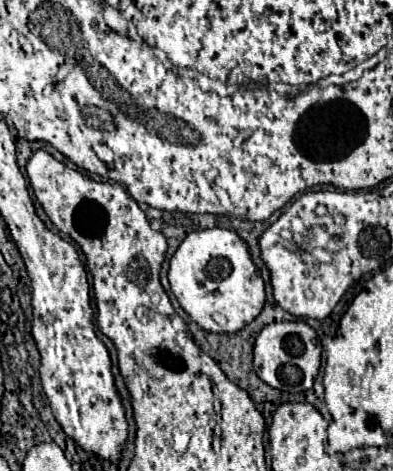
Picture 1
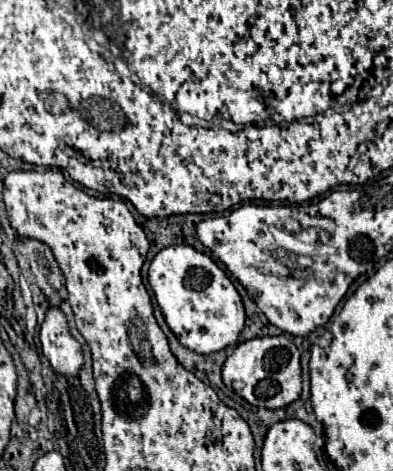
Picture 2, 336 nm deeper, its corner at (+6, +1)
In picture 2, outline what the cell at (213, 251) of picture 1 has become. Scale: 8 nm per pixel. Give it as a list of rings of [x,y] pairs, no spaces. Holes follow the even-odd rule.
[[[191,245],[165,247],[149,263],[147,279],[165,323],[183,347],[199,355],[209,355],[239,339],[245,327],[241,297],[231,279],[211,257],[195,251]]]

